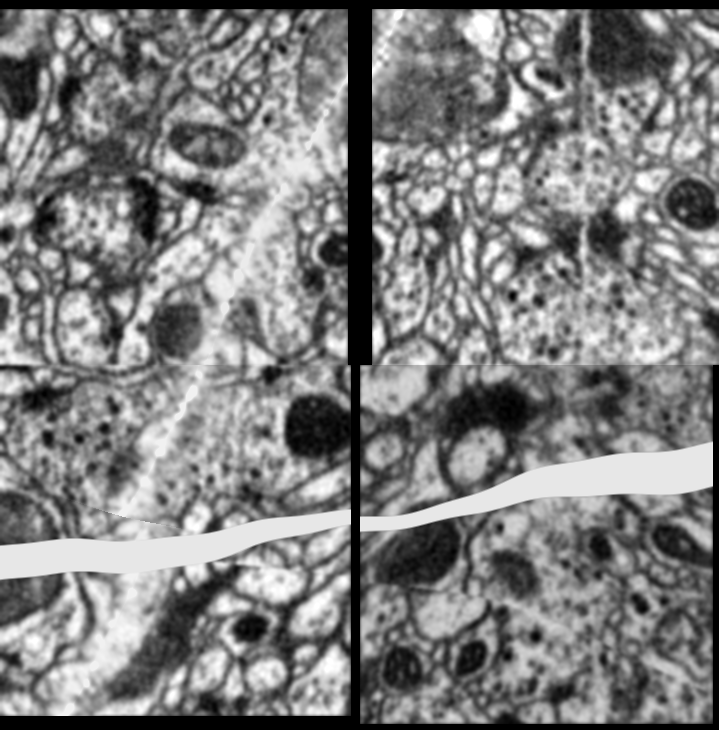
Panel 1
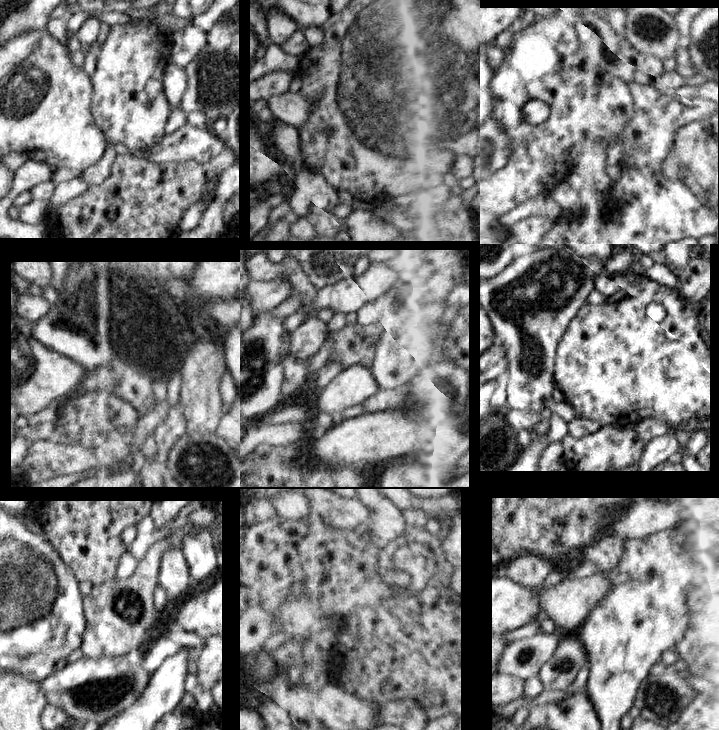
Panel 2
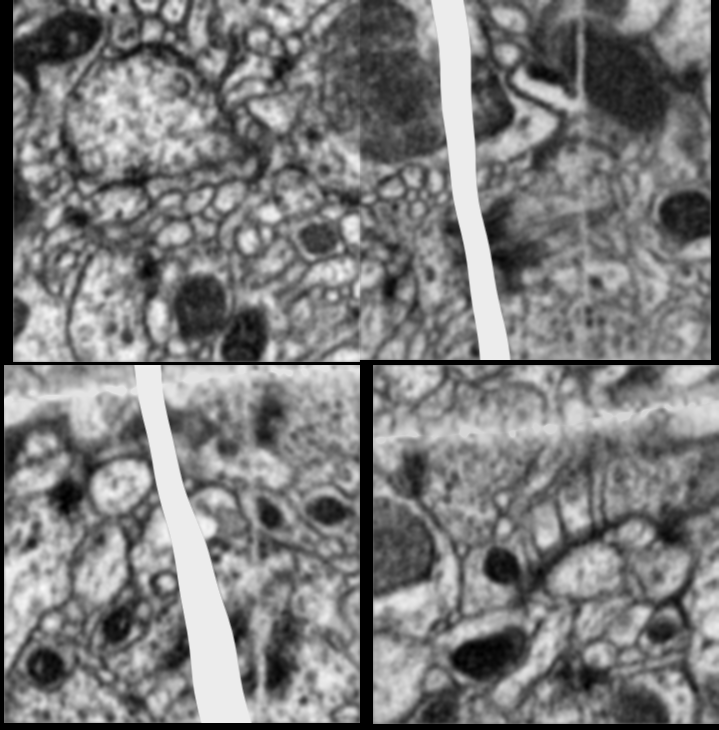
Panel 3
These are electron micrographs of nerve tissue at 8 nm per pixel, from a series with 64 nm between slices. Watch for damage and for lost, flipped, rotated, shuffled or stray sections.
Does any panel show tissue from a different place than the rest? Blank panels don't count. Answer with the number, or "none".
none

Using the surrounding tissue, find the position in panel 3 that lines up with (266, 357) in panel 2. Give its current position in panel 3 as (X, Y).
(260, 333)

